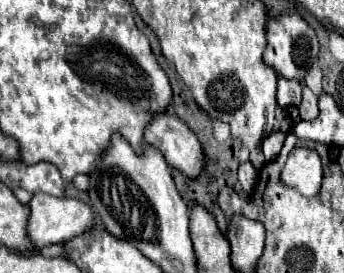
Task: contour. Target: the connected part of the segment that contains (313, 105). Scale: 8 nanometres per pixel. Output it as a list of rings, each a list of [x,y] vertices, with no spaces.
[[[303,86],[302,101],[298,110],[300,119],[303,121],[313,121],[319,114],[318,96],[313,94],[307,86]]]

